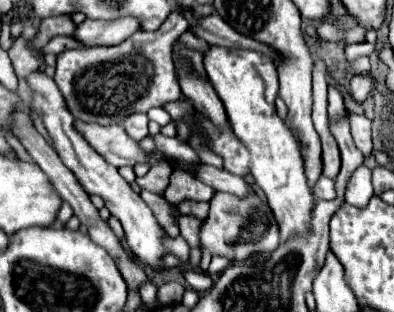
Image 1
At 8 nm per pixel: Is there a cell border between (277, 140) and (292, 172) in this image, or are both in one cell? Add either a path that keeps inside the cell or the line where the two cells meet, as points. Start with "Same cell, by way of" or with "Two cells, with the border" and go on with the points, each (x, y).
Same cell, by way of (294, 171)

